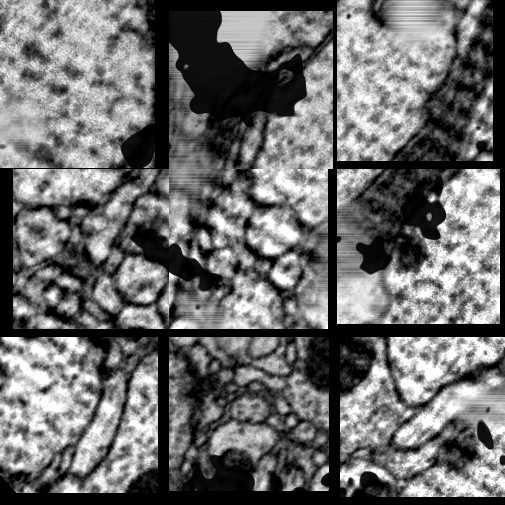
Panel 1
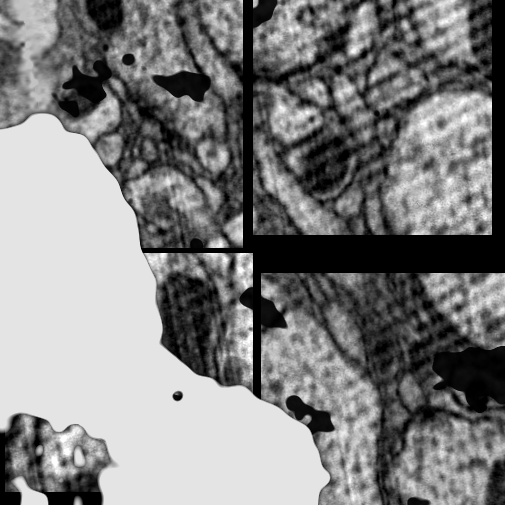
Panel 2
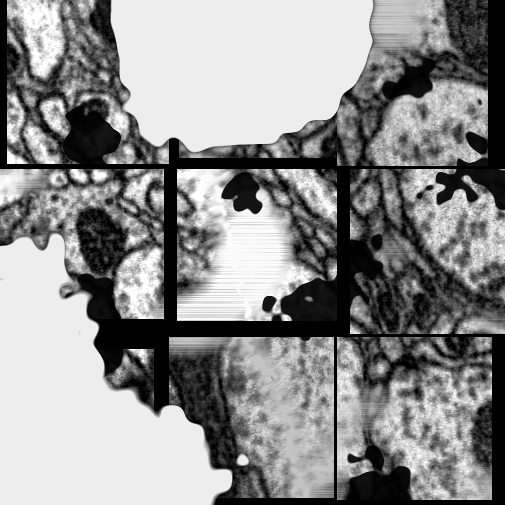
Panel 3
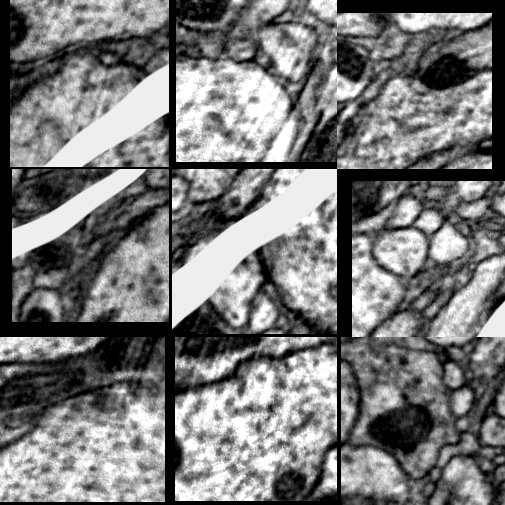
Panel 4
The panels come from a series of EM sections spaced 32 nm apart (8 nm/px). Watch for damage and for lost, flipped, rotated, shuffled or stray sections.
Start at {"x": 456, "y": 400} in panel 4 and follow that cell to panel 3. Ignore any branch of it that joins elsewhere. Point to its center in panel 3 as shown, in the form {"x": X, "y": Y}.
{"x": 78, "y": 175}

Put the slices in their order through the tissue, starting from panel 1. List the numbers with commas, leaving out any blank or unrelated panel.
1, 3, 2, 4

